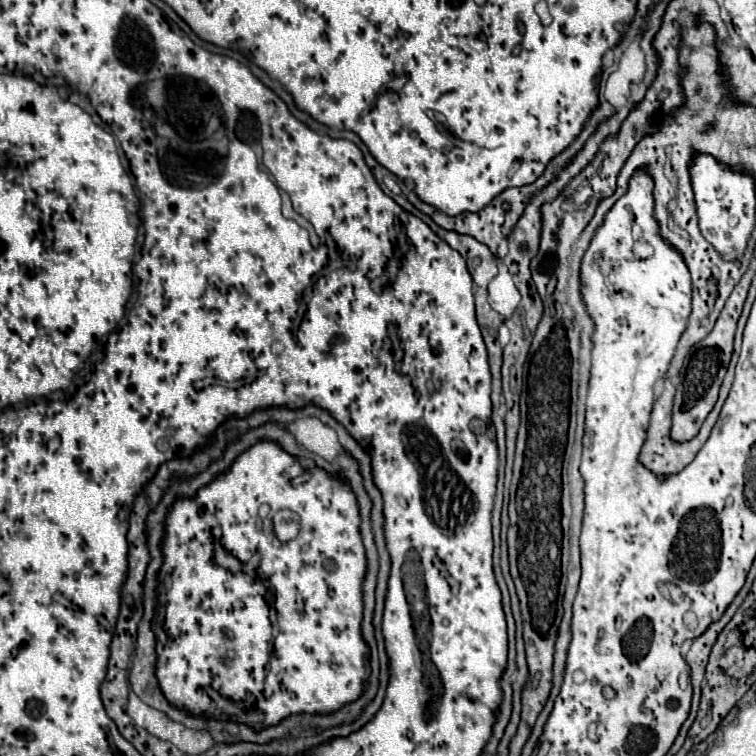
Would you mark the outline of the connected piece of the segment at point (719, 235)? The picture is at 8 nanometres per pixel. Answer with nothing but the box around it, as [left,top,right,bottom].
[691,155,755,259]

